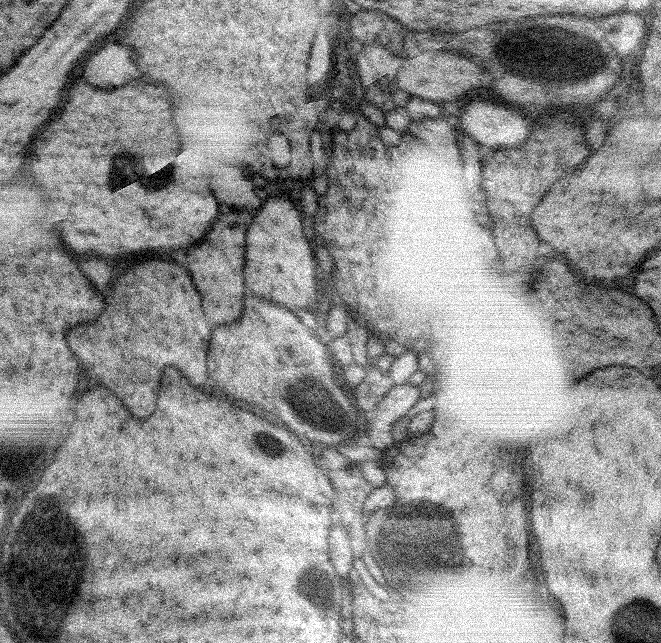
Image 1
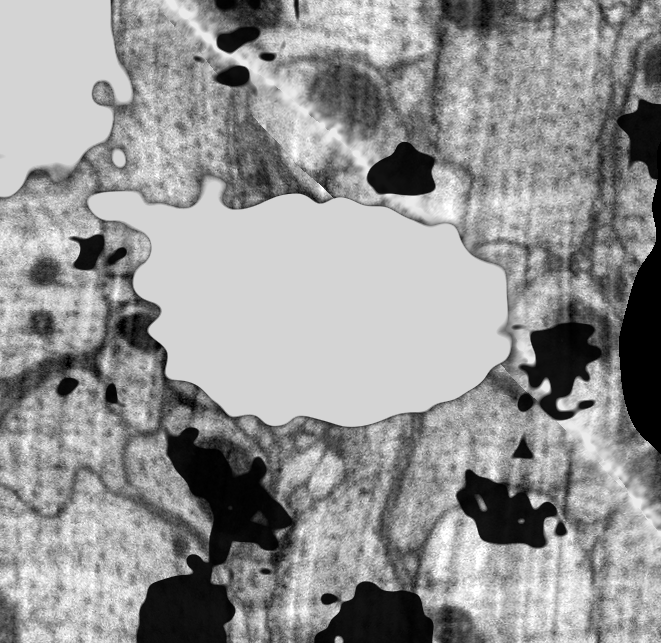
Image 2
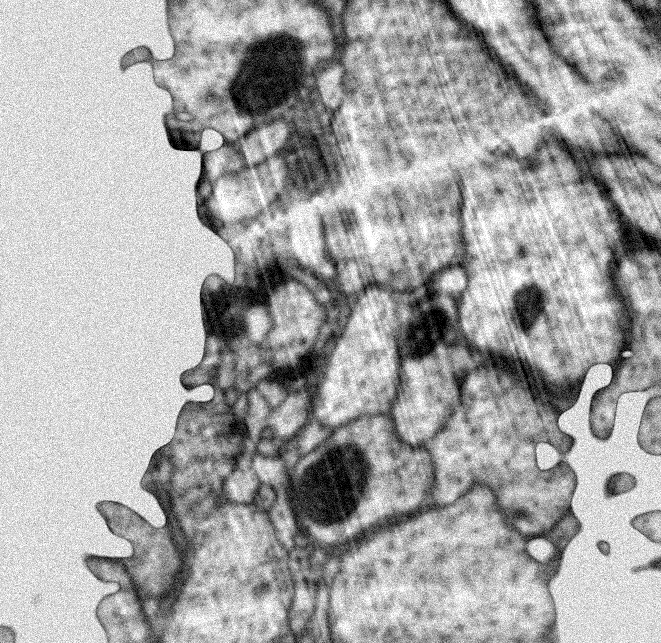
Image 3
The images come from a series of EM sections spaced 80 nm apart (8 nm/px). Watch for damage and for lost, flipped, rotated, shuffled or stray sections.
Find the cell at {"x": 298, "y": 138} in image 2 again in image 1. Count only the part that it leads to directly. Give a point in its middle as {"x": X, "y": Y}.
{"x": 422, "y": 70}

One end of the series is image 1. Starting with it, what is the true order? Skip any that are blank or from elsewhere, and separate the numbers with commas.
1, 2, 3

